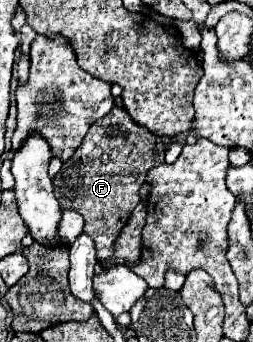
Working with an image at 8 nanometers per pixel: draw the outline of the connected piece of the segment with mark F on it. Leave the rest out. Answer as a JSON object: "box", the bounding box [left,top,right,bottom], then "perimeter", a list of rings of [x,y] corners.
{"box":[53,107,165,259],"perimeter":[[[113,107],[109,115],[101,117],[89,127],[81,147],[63,163],[61,171],[53,177],[53,191],[61,209],[73,209],[85,219],[85,229],[97,247],[97,257],[107,259],[113,255],[113,241],[129,219],[131,211],[141,203],[141,187],[145,173],[165,161],[163,137],[145,131],[135,123],[123,107]]]}

